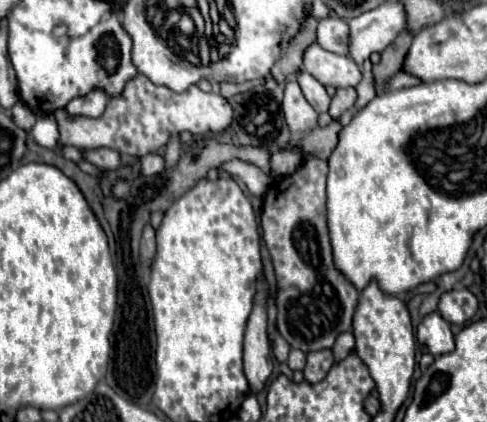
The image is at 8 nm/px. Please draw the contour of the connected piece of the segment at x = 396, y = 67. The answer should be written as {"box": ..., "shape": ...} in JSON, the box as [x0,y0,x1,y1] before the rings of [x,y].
{"box":[373,30,411,94],"shape":[[[405,30],[401,32],[393,44],[389,44],[383,52],[381,52],[381,62],[377,66],[373,66],[373,74],[375,74],[375,90],[377,94],[385,92],[385,80],[389,76],[393,76],[395,72],[401,70],[403,58],[411,46],[411,32]]]}

